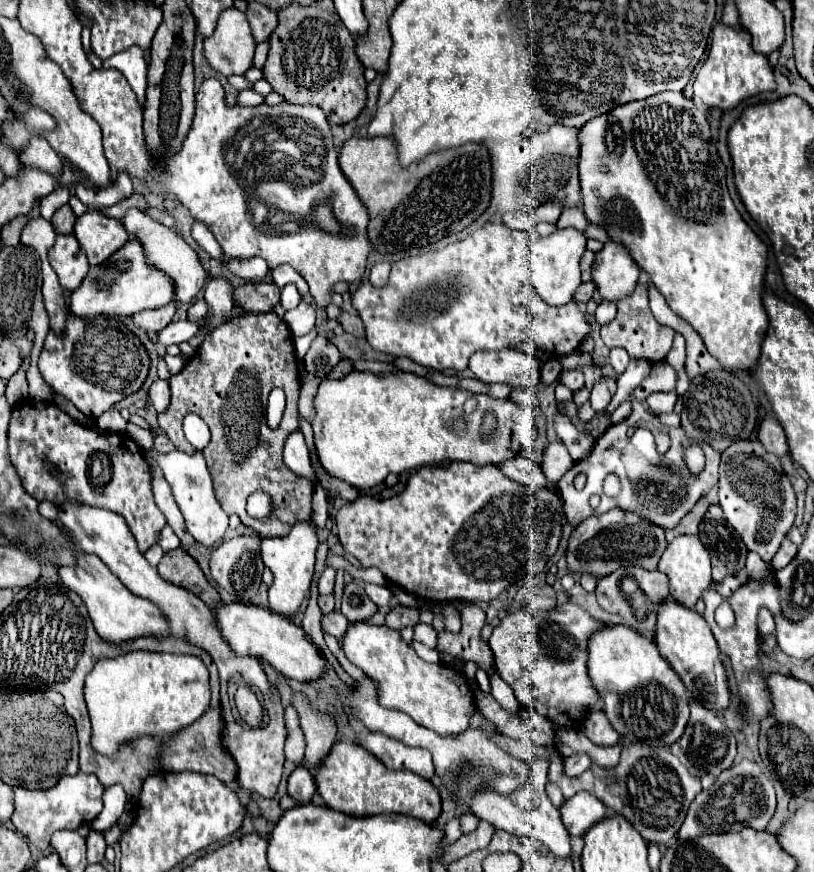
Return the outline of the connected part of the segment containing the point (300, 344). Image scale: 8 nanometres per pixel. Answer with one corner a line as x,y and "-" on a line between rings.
314,326
310,334
306,334
306,336
300,336
300,338
294,338
294,350
296,350
296,358
302,362
304,360
304,356
306,356
306,352
308,352
308,348
310,348
310,344
312,344
312,340
316,337
317,328

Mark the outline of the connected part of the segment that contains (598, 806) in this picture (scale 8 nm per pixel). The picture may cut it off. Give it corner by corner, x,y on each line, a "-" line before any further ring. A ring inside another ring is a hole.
578,792
560,808
562,824
570,836
582,836
590,826
606,816
606,806
590,792

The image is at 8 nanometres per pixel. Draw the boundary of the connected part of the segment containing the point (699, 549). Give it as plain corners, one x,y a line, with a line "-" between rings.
676,536
666,552
662,554
660,558
660,564
658,564
658,570
664,572
670,580
670,596
688,606
688,608
694,608
694,604
698,602
702,590
706,590
712,582
712,576
710,576
710,554
706,550
706,546
702,546
702,540
698,536

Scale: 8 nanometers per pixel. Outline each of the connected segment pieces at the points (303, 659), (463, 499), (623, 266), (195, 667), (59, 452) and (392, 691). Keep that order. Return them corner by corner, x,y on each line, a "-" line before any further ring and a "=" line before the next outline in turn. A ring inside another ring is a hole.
230,602
230,604
218,606
218,610
214,610
214,618
218,622
222,638
230,642
230,648
234,650
234,654
268,662
282,676
298,682
316,680
324,674
326,660
320,656
318,648
304,634
304,630
298,624
294,624
290,618
272,614
266,608
242,604
242,602
=
452,462
446,468
436,468
436,466
426,466
420,468
410,480
408,486
402,494
390,498
390,500
374,500
370,496
358,496
354,502
342,506
336,514
336,526
338,526
338,538
348,554
352,554
364,568
378,568
392,584
404,588
406,592
414,594
416,598
430,600
430,602
478,602
478,604
490,604
496,600
508,586
524,580
526,576
546,572
548,560
556,554
560,538
562,538
562,524
564,524
564,502
562,496
554,488
540,488
540,490
530,490
510,478
506,478
502,472
498,472
496,466
476,466
470,462
=
606,242
594,258
592,282
606,302
618,302
618,298
630,296
638,284
638,276
640,268
636,262
614,242
=
130,652
118,658
102,658
86,676
84,698
92,720
92,748
116,760
122,746
152,734
176,734
200,718
210,704
208,668
194,656
156,652
=
26,400
12,410
8,446
12,466
16,468
24,490
38,502
48,500
60,506
64,500
74,500
116,512
126,518
142,554
158,542
166,518
152,498
150,470
144,452
128,434
108,434
96,428
84,428
72,422
72,418
52,402
-
46,462
62,472
62,484
44,470
=
356,622
348,628
342,638
342,650
352,664
378,682
382,706
406,712
414,722
442,736
462,734
470,728
470,720
476,712
474,694
462,678
464,672
456,666
442,662
428,664
416,656
412,646
402,640
400,632
368,622

